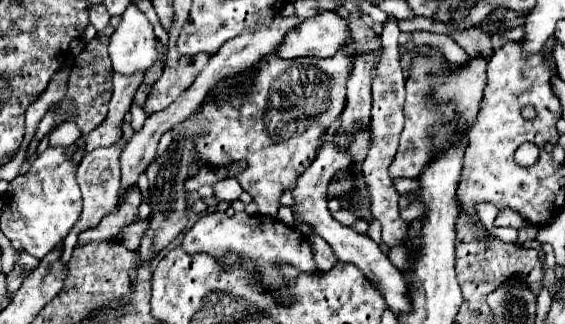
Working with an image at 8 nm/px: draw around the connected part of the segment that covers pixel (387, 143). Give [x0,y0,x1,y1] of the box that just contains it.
[362,18,408,246]

